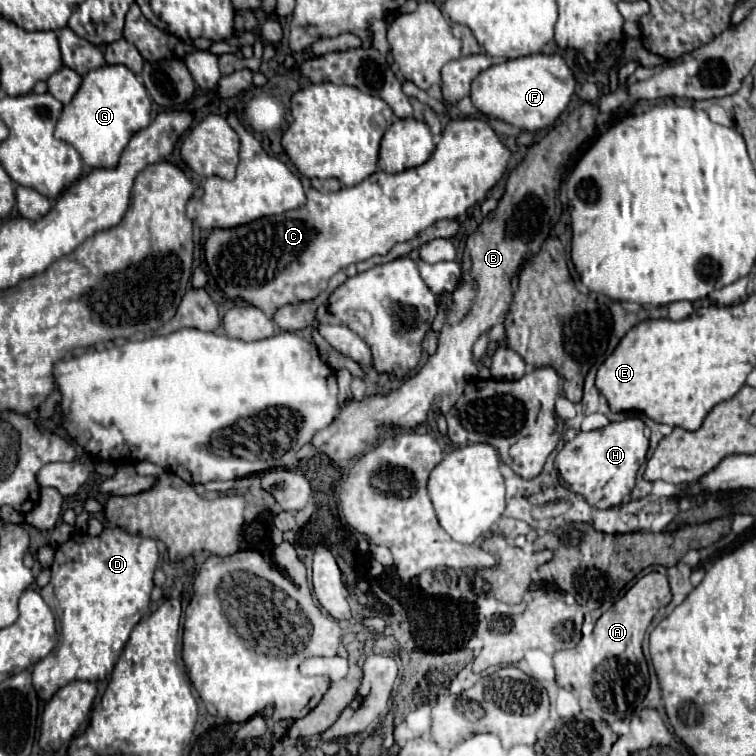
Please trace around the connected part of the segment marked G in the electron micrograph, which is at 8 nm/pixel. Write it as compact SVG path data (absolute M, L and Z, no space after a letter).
M106 64L82 76L80 90L64 106L54 134L72 144L90 168L114 168L128 140L150 124L150 108L148 92L136 74L122 64Z

